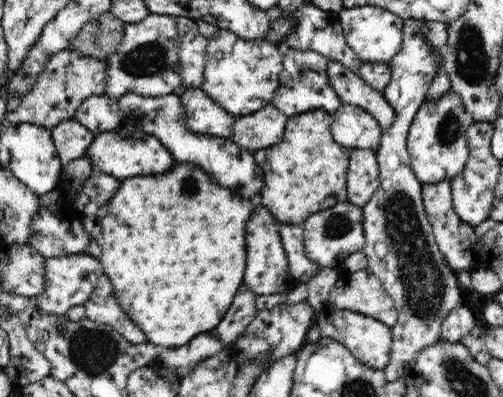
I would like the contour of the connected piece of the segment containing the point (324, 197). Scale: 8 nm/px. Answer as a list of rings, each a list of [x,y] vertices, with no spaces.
[[[319,109],[289,117],[283,139],[278,144],[252,152],[256,165],[260,166],[264,173],[259,204],[264,205],[281,224],[302,226],[308,215],[347,201],[347,174],[351,149],[340,146],[334,140],[331,133],[332,115]]]

